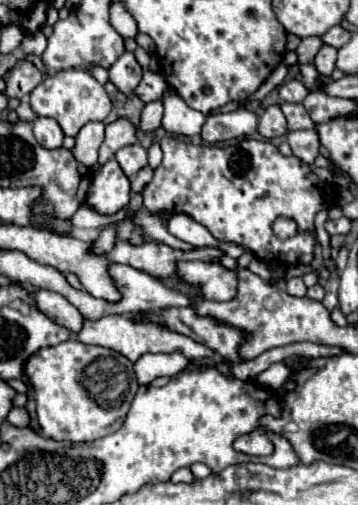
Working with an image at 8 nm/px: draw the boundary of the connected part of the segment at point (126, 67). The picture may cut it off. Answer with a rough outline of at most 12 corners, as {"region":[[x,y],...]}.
{"region":[[123,53],[109,69],[111,83],[133,93],[143,69],[133,53]]}

